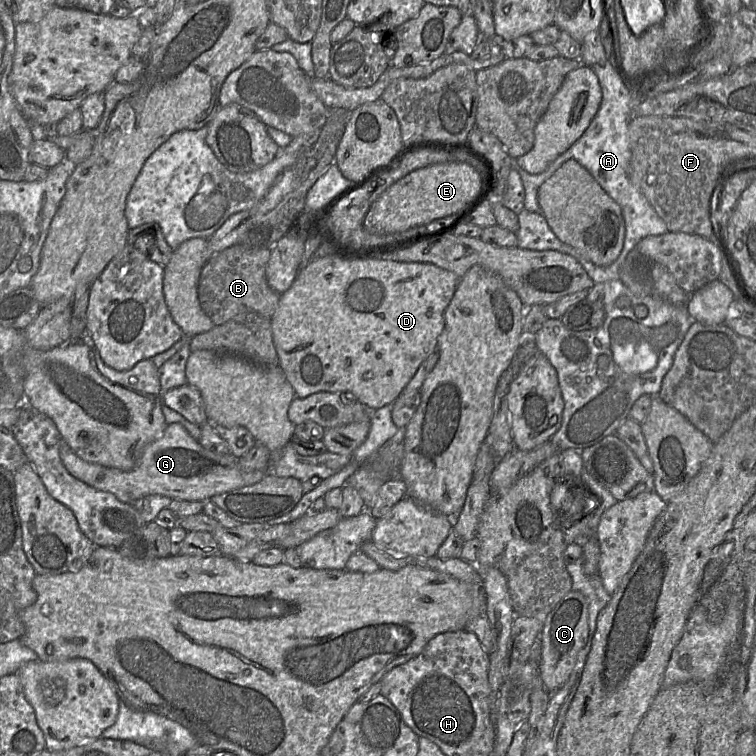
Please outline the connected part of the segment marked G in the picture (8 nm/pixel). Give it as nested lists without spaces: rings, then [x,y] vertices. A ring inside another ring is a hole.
[[[179,423],[168,424],[163,434],[142,450],[136,465],[129,471],[85,461],[63,439],[60,457],[71,475],[97,490],[114,494],[128,504],[149,495],[162,495],[172,500],[208,501],[215,495],[256,484],[270,473],[270,470],[244,472],[237,463],[238,458],[206,450]]]

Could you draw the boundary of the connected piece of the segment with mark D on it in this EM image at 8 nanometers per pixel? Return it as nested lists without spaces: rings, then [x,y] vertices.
[[[331,254],[313,259],[298,273],[292,286],[281,294],[271,322],[273,342],[277,350],[279,365],[293,386],[296,397],[305,398],[321,391],[340,392],[358,400],[369,410],[377,410],[385,405],[393,404],[402,394],[422,362],[437,349],[438,337],[445,327],[445,312],[454,296],[459,279],[454,272],[431,263],[397,262],[378,258],[356,259],[345,254]]]

